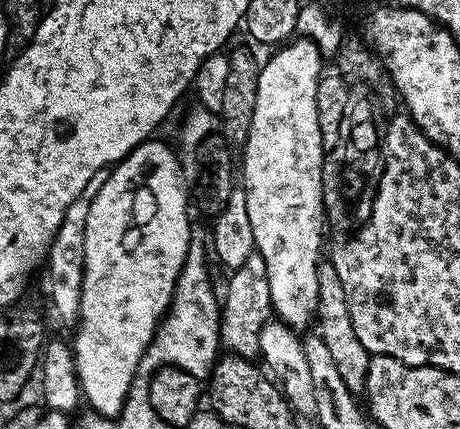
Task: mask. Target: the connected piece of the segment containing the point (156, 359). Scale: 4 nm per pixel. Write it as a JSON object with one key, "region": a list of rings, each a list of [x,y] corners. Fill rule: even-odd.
{"region":[[[191,234],[190,248],[186,260],[177,277],[174,297],[154,339],[141,355],[140,368],[147,376],[152,376],[161,367],[178,367],[199,381],[207,380],[220,355],[221,310],[220,300],[227,296],[226,279],[221,276],[210,284],[210,273],[206,269],[208,243]]]}

